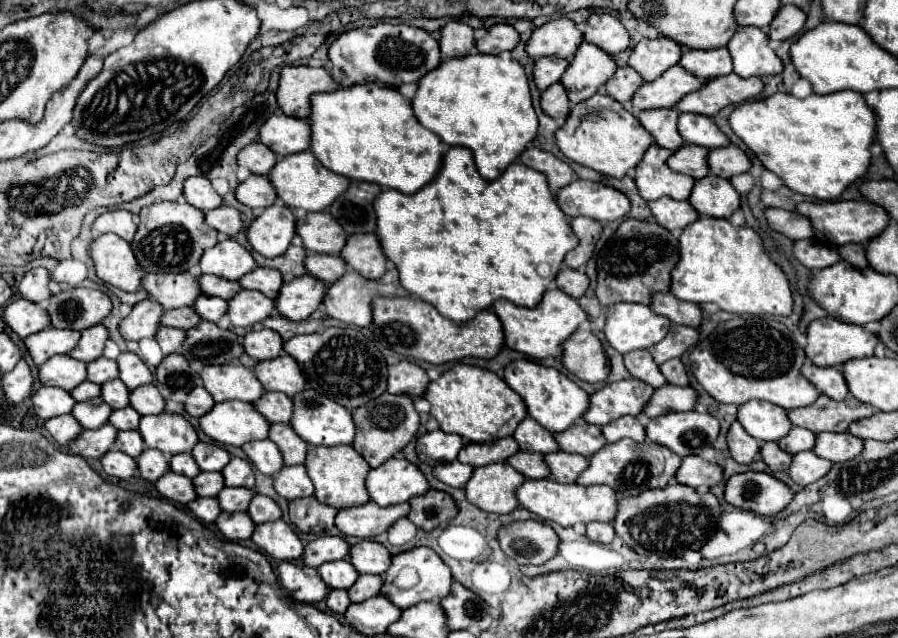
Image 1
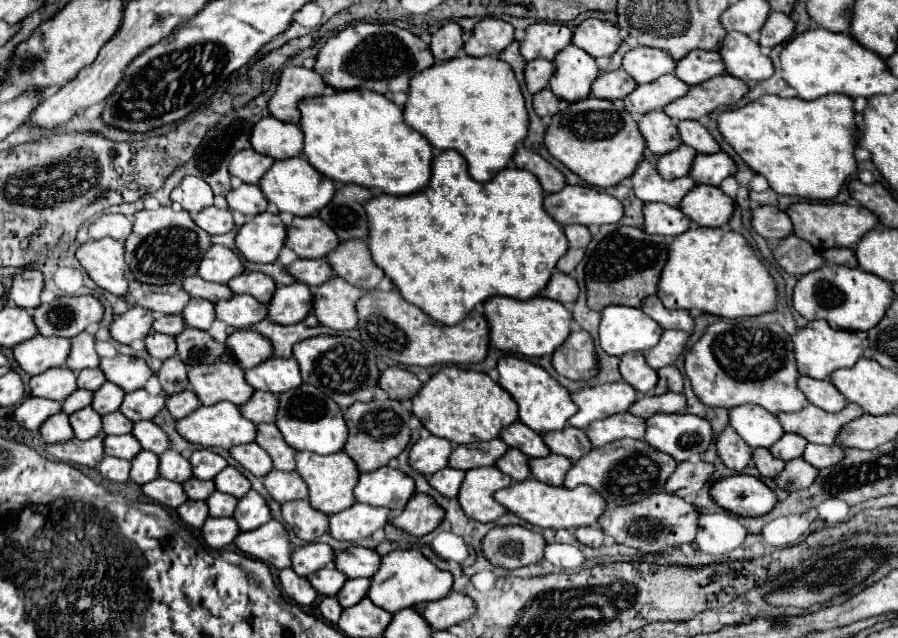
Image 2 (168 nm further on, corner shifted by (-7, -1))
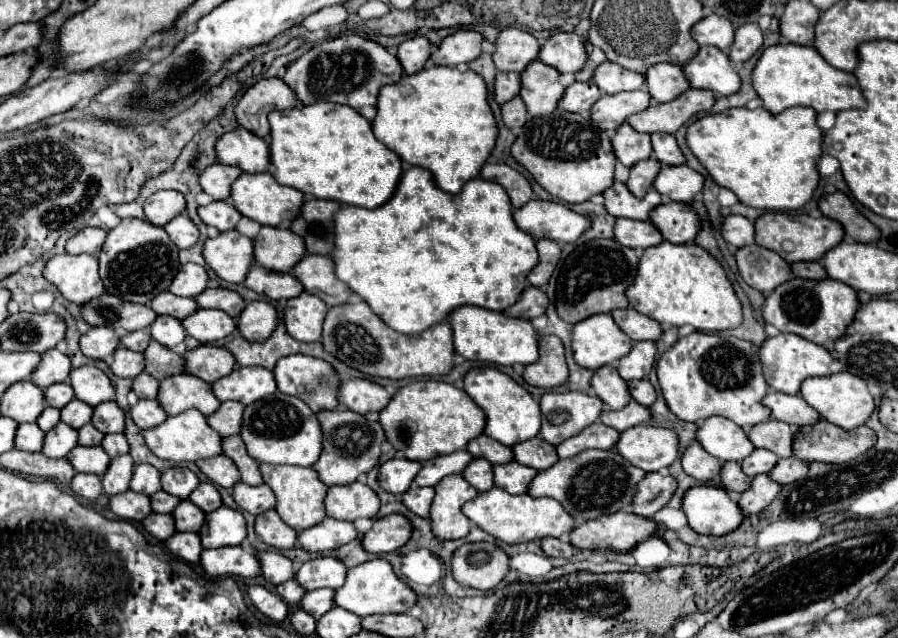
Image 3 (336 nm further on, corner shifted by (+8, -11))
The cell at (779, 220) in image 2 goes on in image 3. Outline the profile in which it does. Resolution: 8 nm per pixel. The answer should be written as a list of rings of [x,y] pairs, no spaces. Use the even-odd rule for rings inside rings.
[[[729,215],[723,219],[723,237],[729,245],[733,247],[745,247],[745,245],[753,245],[755,243],[755,235],[753,235],[753,223],[743,217],[743,215]]]

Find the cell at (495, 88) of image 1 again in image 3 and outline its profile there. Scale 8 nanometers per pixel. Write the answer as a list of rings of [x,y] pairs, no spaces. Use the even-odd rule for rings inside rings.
[[[431,67],[415,75],[403,75],[397,83],[381,89],[377,101],[377,117],[373,119],[373,133],[391,151],[401,155],[403,161],[429,169],[439,189],[457,195],[465,181],[479,177],[481,167],[495,149],[499,129],[487,97],[489,93],[483,77],[471,69],[461,73],[457,67]]]

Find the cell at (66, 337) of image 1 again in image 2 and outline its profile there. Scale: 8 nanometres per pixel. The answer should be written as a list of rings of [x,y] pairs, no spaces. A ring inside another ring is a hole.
[[[32,337],[12,347],[12,357],[28,375],[44,373],[52,367],[62,367],[68,357],[70,341],[64,337]]]

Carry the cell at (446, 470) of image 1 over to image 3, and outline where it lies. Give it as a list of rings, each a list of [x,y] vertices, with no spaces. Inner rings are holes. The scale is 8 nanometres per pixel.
[[[409,487],[407,493],[403,493],[403,503],[417,513],[419,517],[429,517],[429,507],[431,507],[431,499],[435,495],[433,487]]]

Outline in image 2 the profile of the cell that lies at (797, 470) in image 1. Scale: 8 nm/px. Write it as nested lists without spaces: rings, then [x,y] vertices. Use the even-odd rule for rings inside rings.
[[[792,459],[784,465],[784,471],[776,477],[776,485],[786,491],[798,491],[810,487],[816,479],[818,469],[808,465],[804,459]]]

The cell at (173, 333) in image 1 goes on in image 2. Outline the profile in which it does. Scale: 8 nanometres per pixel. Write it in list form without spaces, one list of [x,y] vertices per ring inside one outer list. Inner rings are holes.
[[[150,331],[150,333],[146,335],[144,343],[146,343],[146,351],[148,351],[150,357],[154,357],[154,359],[164,361],[164,359],[176,355],[176,341],[174,341],[174,337],[168,337],[168,335],[164,335],[164,333],[152,333],[152,331]]]

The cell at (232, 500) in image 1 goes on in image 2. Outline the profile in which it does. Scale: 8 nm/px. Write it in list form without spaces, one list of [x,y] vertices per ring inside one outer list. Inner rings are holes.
[[[214,491],[212,497],[206,499],[206,505],[208,505],[208,515],[210,517],[230,517],[232,515],[232,509],[236,507],[236,497],[228,497],[220,491]]]

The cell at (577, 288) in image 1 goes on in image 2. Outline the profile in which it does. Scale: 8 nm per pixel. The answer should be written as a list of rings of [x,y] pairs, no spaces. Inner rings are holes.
[[[554,271],[554,275],[550,277],[546,289],[538,295],[546,297],[546,299],[560,301],[560,303],[574,303],[576,297],[578,297],[578,285],[570,275]]]

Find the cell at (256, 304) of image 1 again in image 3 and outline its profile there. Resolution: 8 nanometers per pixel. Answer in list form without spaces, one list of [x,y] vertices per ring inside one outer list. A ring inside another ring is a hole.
[[[197,309],[193,315],[185,317],[183,321],[185,331],[199,339],[201,343],[213,343],[217,339],[223,339],[227,335],[237,335],[237,321],[225,311],[217,309]]]

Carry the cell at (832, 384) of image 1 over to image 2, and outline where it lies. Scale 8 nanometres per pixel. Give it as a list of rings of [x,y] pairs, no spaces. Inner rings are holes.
[[[798,377],[798,389],[804,393],[804,397],[808,399],[808,403],[828,411],[828,413],[836,413],[840,409],[844,409],[846,401],[844,397],[840,397],[840,393],[836,393],[834,385],[824,379],[812,379],[812,377]]]

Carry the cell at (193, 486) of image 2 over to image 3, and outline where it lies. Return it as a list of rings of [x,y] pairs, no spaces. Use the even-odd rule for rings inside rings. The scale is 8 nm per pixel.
[[[157,491],[155,495],[151,495],[151,505],[153,511],[157,513],[173,513],[173,507],[177,507],[177,503],[181,503],[183,499],[177,499],[175,495],[167,495],[165,491]]]

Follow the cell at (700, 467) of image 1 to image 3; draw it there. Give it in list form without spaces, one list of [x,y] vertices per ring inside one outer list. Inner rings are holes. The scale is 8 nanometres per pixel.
[[[647,473],[645,479],[637,485],[637,493],[633,499],[633,513],[653,517],[661,507],[669,503],[675,491],[677,481],[671,475]]]

